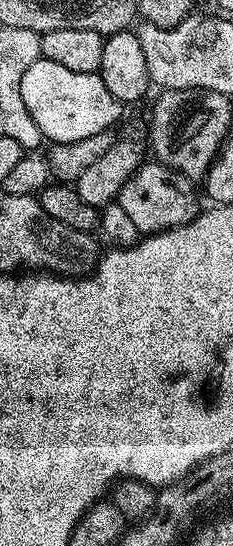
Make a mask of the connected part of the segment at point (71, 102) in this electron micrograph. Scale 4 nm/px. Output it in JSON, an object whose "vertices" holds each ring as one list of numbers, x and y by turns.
{"vertices":[[45,56,23,71,21,94,23,107,35,119,42,138,53,143,75,143,75,139,88,139,90,135,99,135,99,131,110,131,123,109,122,101,107,91,100,72,71,71]]}

